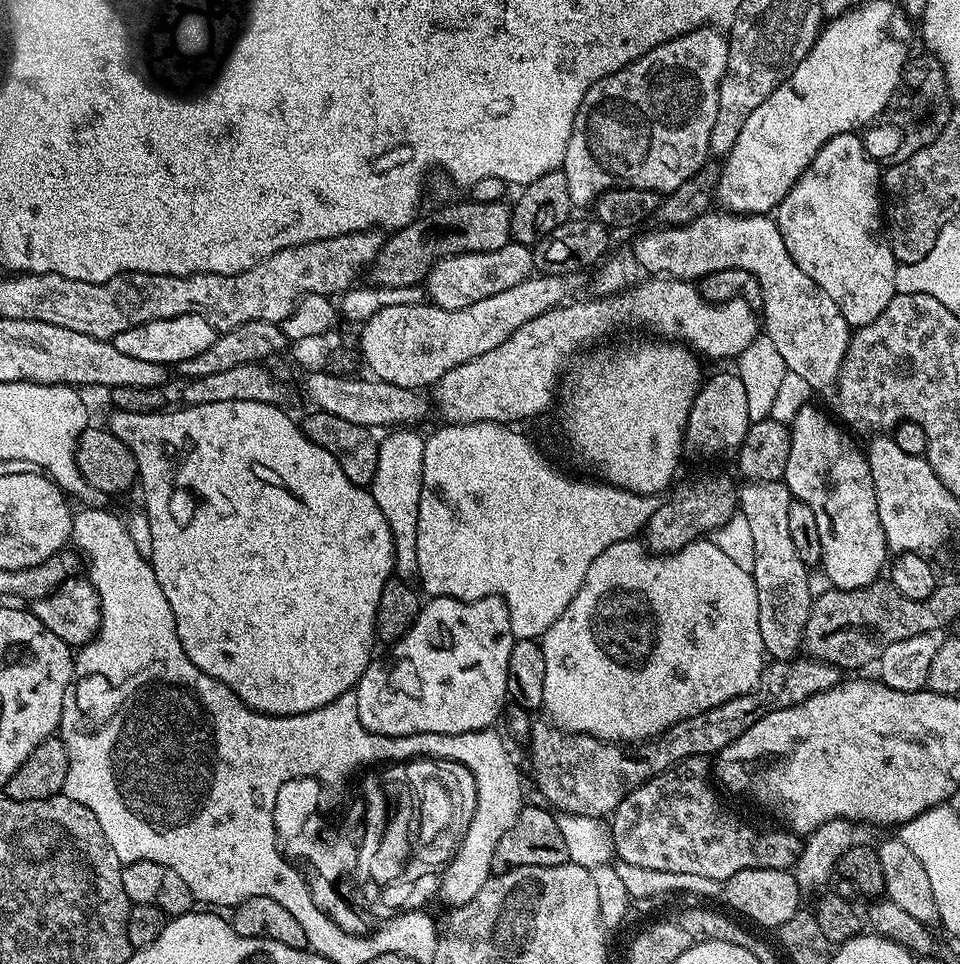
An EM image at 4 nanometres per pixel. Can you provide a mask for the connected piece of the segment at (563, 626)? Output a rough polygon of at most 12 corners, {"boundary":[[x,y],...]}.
{"boundary":[[708,538],[606,546],[543,711],[621,744],[754,690],[758,590]]}

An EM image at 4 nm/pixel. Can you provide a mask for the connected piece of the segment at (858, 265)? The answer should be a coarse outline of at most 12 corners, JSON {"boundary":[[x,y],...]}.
{"boundary":[[856,132],[774,219],[798,270],[866,326],[897,294],[882,168]]}

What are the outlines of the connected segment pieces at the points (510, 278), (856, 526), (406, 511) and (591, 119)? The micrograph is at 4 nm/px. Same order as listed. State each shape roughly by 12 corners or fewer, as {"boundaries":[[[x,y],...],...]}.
{"boundaries":[[[532,250],[439,260],[427,299],[462,310],[533,275]],[[812,404],[783,481],[814,510],[827,583],[881,579],[890,553],[867,455]],[[425,437],[380,440],[370,491],[390,522],[395,575],[418,570]],[[696,28],[594,82],[573,205],[667,194],[709,163],[727,35]]]}

